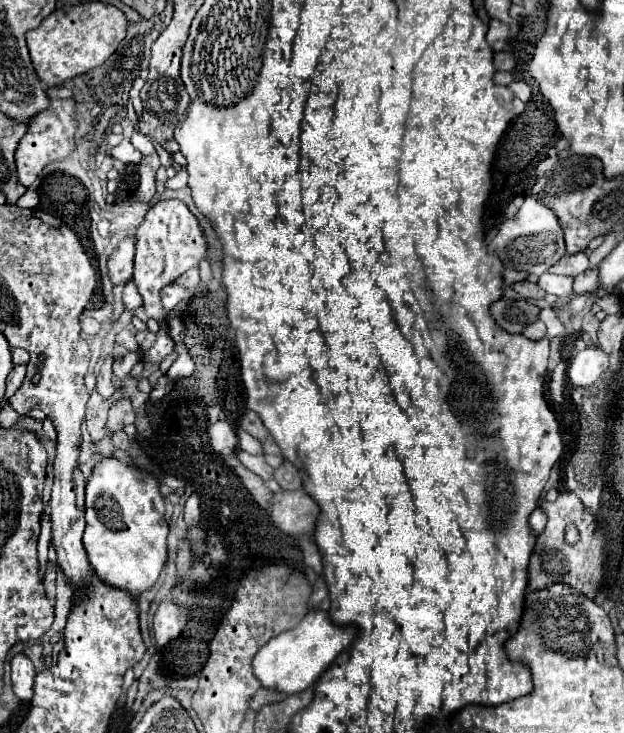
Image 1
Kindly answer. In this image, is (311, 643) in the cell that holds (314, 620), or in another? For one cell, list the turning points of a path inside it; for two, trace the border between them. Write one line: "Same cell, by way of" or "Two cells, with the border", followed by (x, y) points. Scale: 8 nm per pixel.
Same cell, by way of (310, 633)

